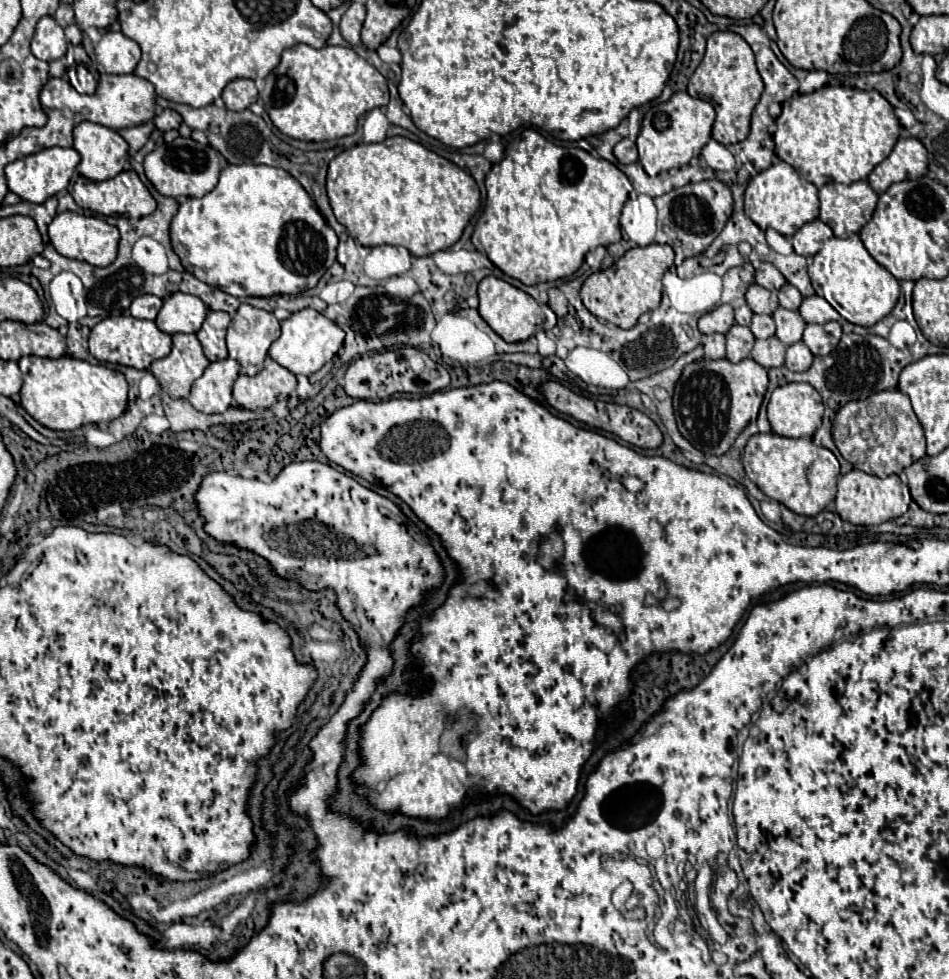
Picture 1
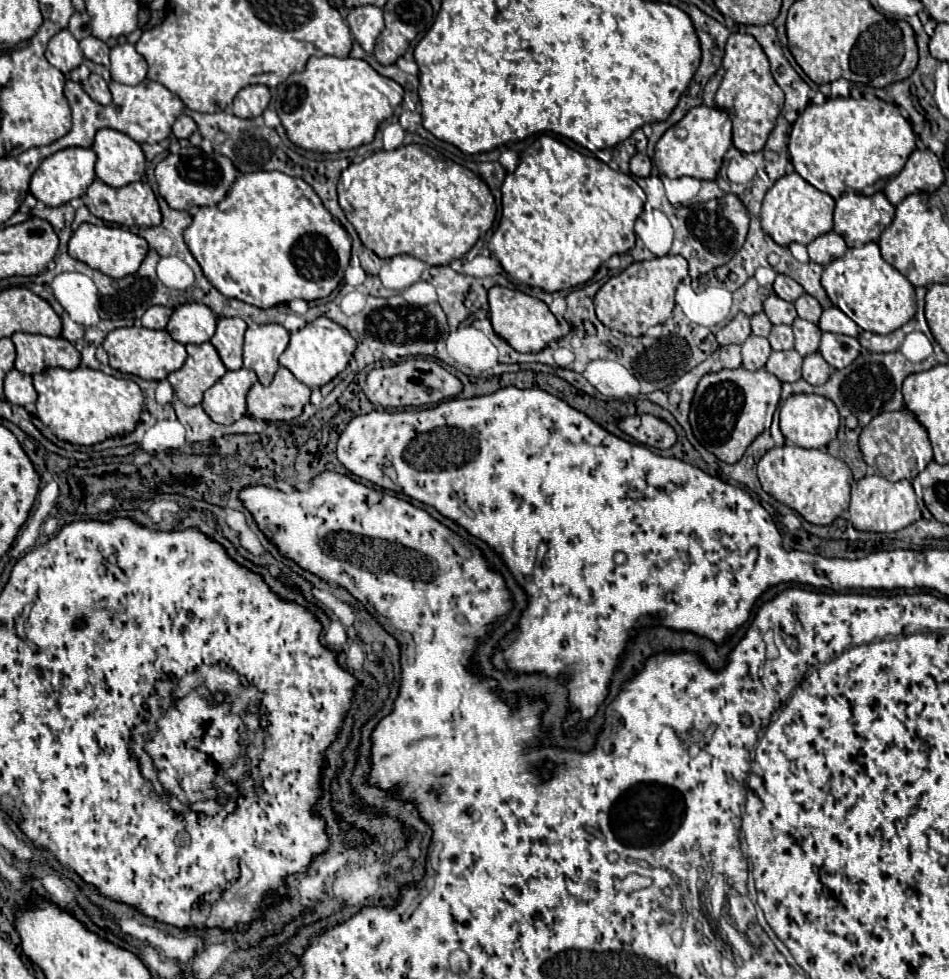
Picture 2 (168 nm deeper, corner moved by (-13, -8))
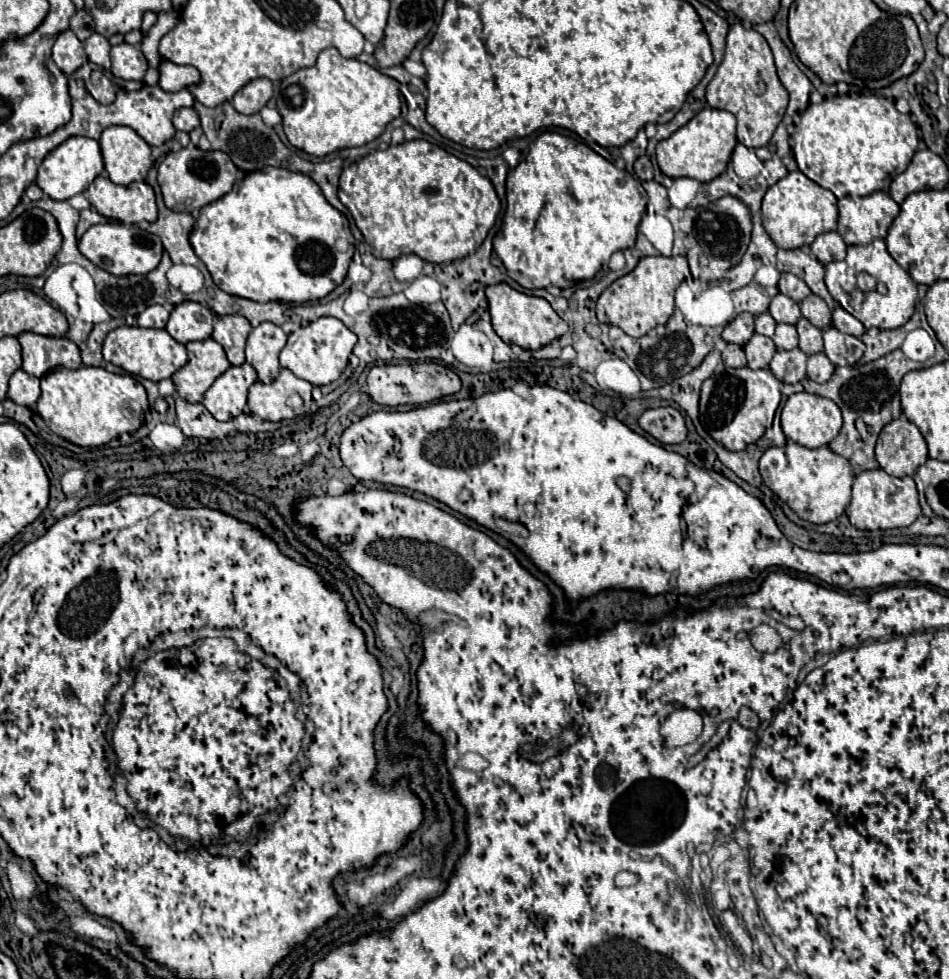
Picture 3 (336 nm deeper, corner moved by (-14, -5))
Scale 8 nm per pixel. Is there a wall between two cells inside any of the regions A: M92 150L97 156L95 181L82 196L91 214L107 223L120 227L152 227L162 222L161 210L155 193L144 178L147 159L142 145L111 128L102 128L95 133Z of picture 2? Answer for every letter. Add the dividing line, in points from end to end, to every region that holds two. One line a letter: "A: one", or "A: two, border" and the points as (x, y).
A: two, border (96, 179), (98, 178), (113, 187), (121, 187), (131, 181), (143, 179)

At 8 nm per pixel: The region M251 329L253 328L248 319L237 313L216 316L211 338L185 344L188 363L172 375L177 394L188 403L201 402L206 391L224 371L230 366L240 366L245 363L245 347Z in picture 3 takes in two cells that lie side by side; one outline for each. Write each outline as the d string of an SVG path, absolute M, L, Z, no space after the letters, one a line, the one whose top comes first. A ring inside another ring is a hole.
M237 313L216 316L211 338L224 348L231 366L245 363L245 347L251 329L248 319Z
M212 338L188 343L185 347L188 363L172 375L172 382L182 399L188 403L199 403L231 363L224 348Z

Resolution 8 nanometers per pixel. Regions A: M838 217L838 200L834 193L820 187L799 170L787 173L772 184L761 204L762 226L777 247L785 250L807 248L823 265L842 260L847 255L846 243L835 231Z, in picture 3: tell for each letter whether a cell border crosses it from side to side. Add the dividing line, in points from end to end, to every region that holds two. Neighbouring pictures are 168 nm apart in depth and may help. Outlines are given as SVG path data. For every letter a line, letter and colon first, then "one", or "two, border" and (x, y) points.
A: two, border (834, 231), (822, 232), (807, 248)

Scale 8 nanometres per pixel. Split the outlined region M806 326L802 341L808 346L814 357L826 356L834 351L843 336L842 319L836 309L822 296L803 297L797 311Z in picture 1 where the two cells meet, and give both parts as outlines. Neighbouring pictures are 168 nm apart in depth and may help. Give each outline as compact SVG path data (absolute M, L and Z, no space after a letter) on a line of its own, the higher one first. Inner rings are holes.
M822 296L803 297L802 304L797 312L808 324L823 324L823 322L831 321L842 322L840 314Z
M831 321L823 324L806 324L802 341L814 357L826 356L834 351L843 336L841 322Z

